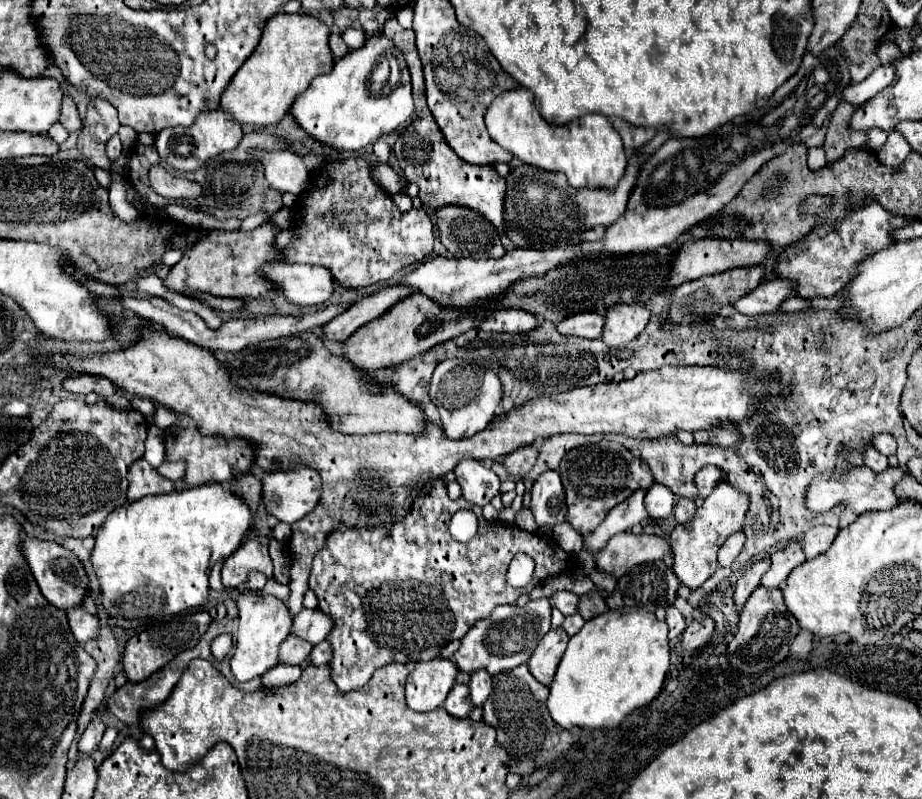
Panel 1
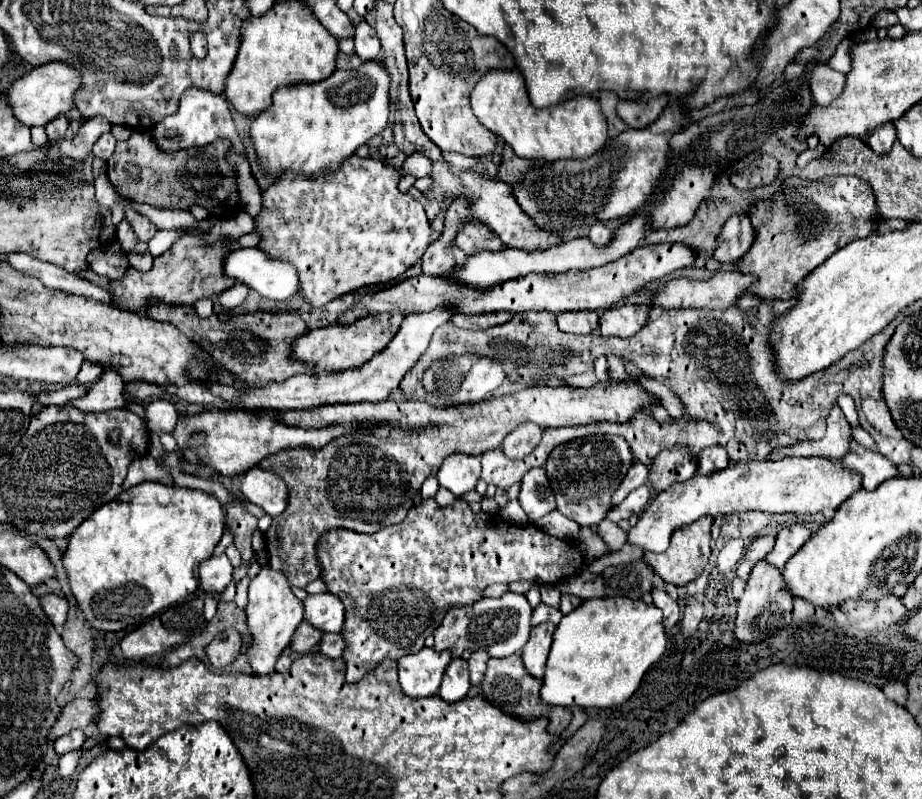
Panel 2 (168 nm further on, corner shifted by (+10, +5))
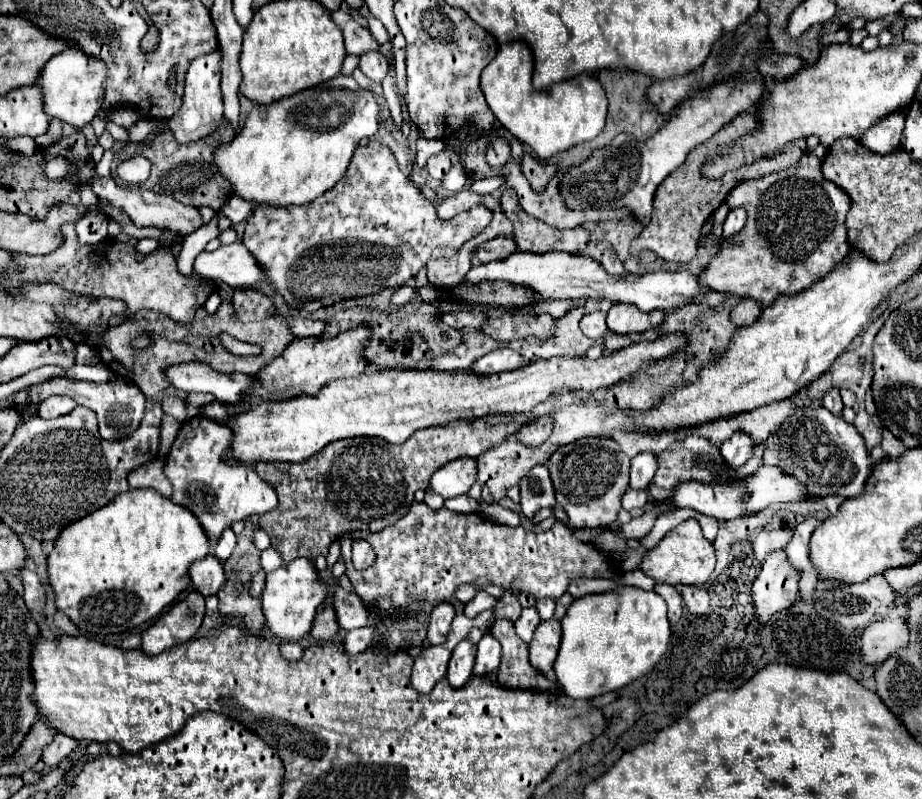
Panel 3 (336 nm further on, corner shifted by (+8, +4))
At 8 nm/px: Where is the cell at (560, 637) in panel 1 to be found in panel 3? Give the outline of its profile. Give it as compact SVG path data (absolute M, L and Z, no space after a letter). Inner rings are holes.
M556 619L542 621L530 641L530 663L536 671L548 673L560 647L560 623Z

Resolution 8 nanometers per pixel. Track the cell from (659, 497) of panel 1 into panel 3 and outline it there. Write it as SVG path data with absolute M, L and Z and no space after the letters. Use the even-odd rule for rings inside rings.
M642 489L642 491L626 491L626 495L622 497L622 509L626 511L632 511L632 509L640 509L644 507L648 501L648 493Z

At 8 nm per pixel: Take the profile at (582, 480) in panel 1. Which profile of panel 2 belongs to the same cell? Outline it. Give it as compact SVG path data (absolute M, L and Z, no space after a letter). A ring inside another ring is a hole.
M584 436L556 446L544 464L558 510L580 526L596 526L612 508L612 494L624 480L634 456L622 436Z

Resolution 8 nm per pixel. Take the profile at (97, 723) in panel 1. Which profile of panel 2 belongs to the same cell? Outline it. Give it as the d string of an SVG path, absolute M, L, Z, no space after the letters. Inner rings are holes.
M72 730L72 732L60 736L60 738L54 742L54 752L56 752L58 756L64 756L66 752L72 752L72 750L80 748L80 746L84 744L84 740L86 740L86 734L84 734L82 730Z

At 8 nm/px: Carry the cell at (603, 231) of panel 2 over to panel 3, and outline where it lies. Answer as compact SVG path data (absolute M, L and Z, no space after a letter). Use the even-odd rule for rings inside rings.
M610 249L610 251L604 251L604 255L602 255L602 267L608 271L608 273L616 273L616 275L624 275L626 273L626 269L622 267L622 263L620 263L620 259L618 259L618 255L616 255L616 251L614 249Z

